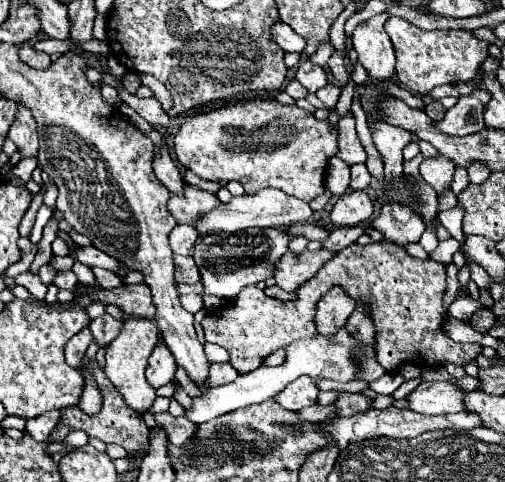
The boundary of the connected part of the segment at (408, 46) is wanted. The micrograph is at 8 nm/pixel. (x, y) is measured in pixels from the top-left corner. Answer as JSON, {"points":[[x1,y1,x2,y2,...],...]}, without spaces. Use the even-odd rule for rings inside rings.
{"points":[[396,16,386,22,386,30,396,50,396,76,406,88,418,94,426,94,440,84,458,84,474,78,486,58,484,54,488,54,488,42,476,40,468,30,420,30]]}

